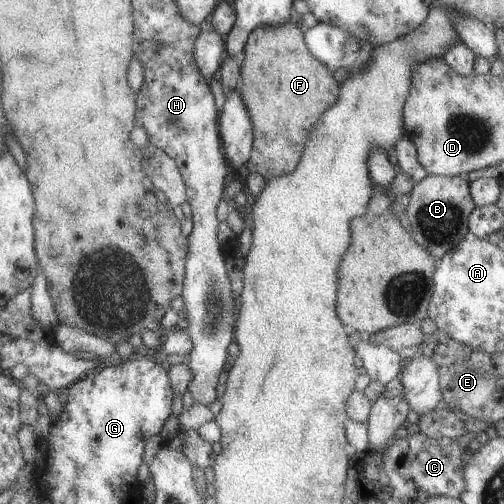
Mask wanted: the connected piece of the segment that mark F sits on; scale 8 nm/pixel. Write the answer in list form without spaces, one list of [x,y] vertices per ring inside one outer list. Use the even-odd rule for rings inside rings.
[[[290,22],[257,27],[250,34],[244,53],[246,57],[242,66],[240,92],[254,124],[254,147],[248,170],[260,174],[268,182],[297,170],[311,132],[315,130],[323,112],[338,103],[342,86],[335,80],[330,68],[311,52],[306,41],[306,31]]]

